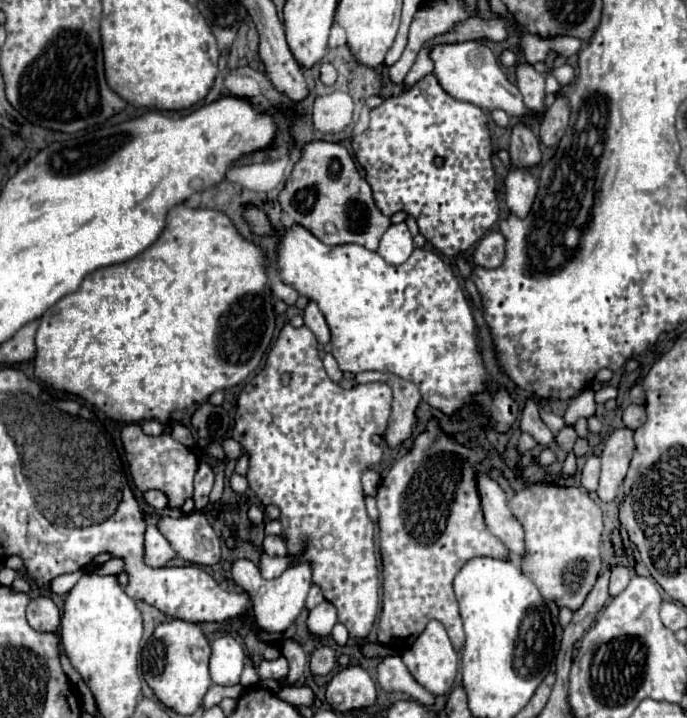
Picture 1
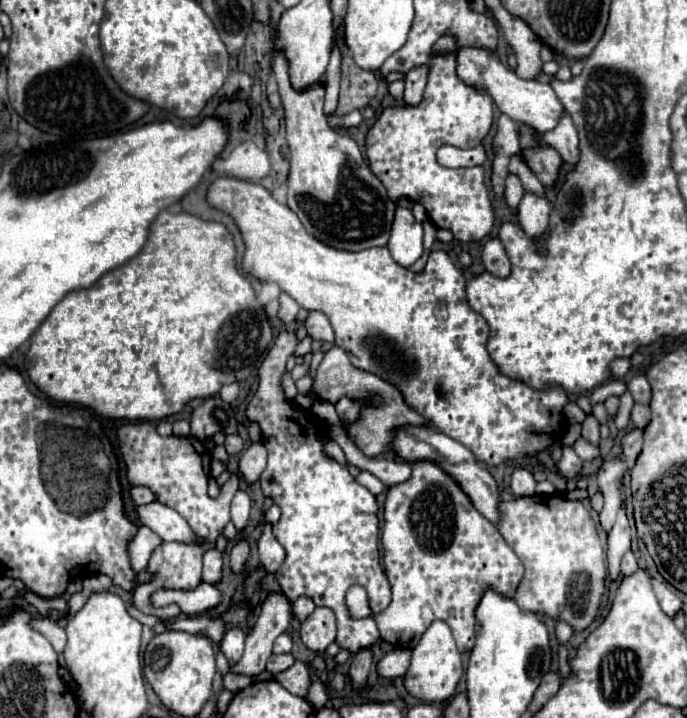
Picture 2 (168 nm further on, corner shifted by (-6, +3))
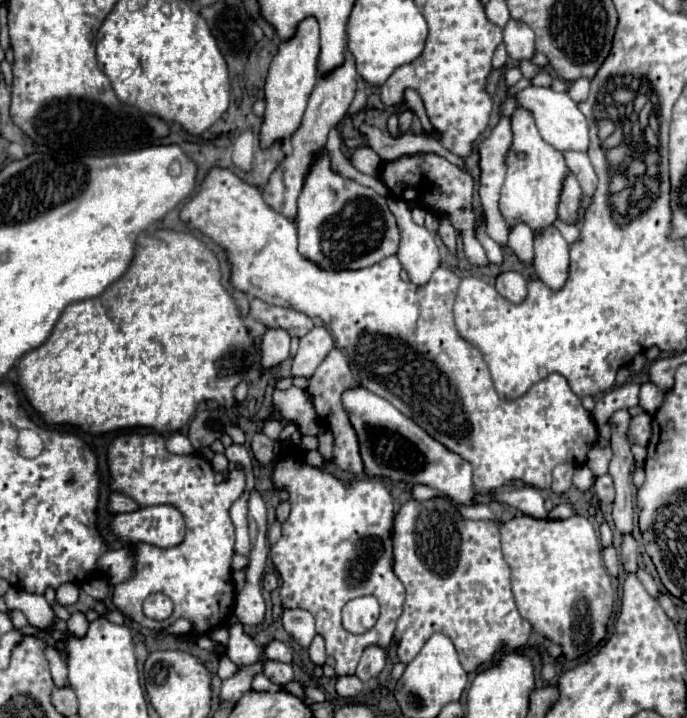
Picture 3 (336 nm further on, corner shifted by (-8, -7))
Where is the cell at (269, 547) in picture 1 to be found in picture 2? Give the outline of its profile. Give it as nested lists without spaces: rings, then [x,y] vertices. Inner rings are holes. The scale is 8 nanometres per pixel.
[[[269,524],[265,526],[265,530],[259,538],[259,560],[261,560],[261,564],[267,572],[275,572],[281,566],[281,562],[285,560],[285,550],[273,538],[273,532],[271,532]]]

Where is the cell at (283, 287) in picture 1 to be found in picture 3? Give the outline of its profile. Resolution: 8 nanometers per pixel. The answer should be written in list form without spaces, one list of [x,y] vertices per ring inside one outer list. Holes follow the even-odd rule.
[[[281,328],[267,330],[263,336],[263,344],[261,344],[263,368],[271,370],[271,368],[279,366],[289,356],[289,344],[291,344],[291,336],[287,330],[281,330]]]

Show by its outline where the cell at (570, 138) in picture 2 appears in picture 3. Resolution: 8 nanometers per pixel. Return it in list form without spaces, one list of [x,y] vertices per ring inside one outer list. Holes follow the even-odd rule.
[[[563,152],[563,156],[565,156],[567,168],[577,176],[577,180],[583,188],[583,194],[587,194],[591,198],[597,188],[597,176],[595,176],[589,156],[585,152]]]

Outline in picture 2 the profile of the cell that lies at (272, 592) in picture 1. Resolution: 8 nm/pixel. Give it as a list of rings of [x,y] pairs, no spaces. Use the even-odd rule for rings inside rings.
[[[271,594],[261,610],[261,616],[253,630],[247,634],[245,652],[239,662],[231,666],[231,672],[257,676],[265,670],[267,658],[271,656],[273,642],[279,634],[283,634],[289,626],[293,616],[293,602],[287,600],[283,594]]]

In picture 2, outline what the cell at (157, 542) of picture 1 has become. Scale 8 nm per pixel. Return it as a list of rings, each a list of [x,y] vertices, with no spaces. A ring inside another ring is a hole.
[[[139,526],[137,534],[135,534],[133,540],[129,542],[129,550],[127,550],[133,572],[145,570],[151,552],[153,552],[159,544],[161,544],[161,538],[157,538],[157,534],[153,534],[147,526]]]

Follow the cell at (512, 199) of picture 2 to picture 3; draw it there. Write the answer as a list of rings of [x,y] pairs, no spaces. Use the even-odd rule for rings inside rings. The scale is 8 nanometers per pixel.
[[[515,224],[509,232],[507,244],[519,256],[521,262],[533,262],[533,230],[527,224]]]

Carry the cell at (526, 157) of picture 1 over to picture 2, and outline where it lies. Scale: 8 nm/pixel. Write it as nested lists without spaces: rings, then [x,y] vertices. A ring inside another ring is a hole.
[[[541,146],[533,150],[523,150],[523,158],[533,174],[543,182],[543,186],[553,188],[563,164],[563,158],[551,146]]]

